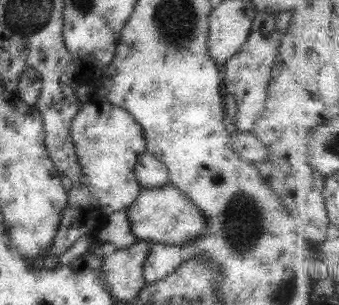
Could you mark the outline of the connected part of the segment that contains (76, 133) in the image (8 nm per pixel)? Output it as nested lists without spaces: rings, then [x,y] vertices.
[[[95,102],[82,104],[72,120],[69,134],[85,184],[74,182],[71,190],[67,192],[67,204],[53,245],[50,244],[43,257],[60,255],[80,237],[98,232],[98,219],[88,221],[88,219],[82,219],[82,215],[90,215],[92,211],[96,211],[98,215],[104,217],[104,215],[126,210],[141,192],[142,187],[136,179],[135,167],[138,163],[137,157],[146,152],[143,131],[125,109],[115,105],[102,109],[102,104]]]

